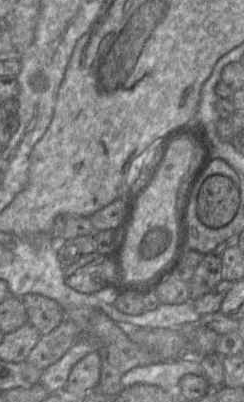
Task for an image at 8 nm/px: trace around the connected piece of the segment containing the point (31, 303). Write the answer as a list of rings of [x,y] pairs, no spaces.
[[[26,294],[20,297],[28,316],[28,323],[38,329],[41,335],[53,331],[64,320],[62,306],[40,294]]]

